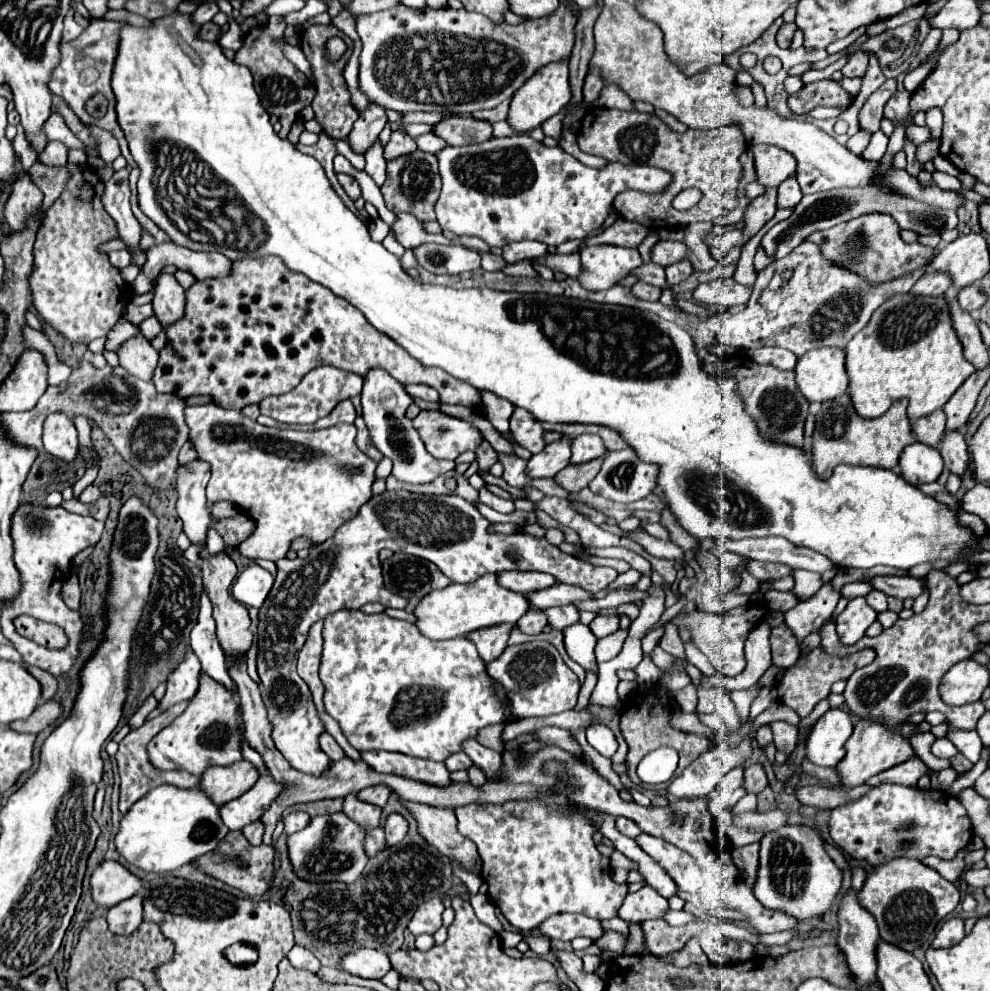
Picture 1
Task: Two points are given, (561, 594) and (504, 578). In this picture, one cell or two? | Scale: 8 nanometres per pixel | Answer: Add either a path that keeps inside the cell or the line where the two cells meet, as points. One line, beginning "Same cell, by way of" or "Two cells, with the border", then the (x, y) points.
Two cells, with the border (523, 594), (528, 592), (535, 592), (539, 589), (547, 589), (548, 586), (556, 584)

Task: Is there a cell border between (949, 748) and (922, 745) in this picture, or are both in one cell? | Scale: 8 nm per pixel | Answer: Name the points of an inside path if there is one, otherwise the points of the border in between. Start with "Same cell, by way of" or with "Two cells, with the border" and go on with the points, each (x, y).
Two cells, with the border (938, 738), (937, 741), (935, 741), (935, 743), (931, 745), (931, 753), (933, 753), (935, 757), (949, 759)

